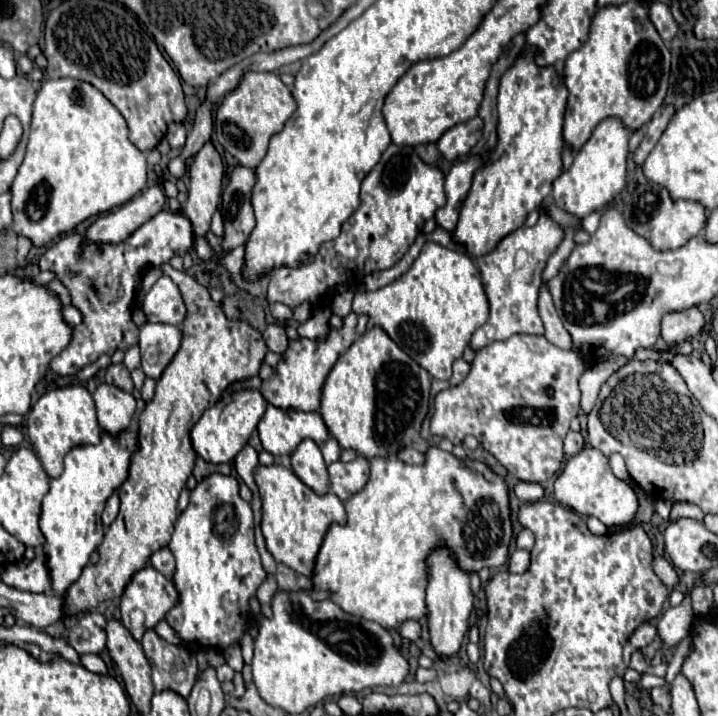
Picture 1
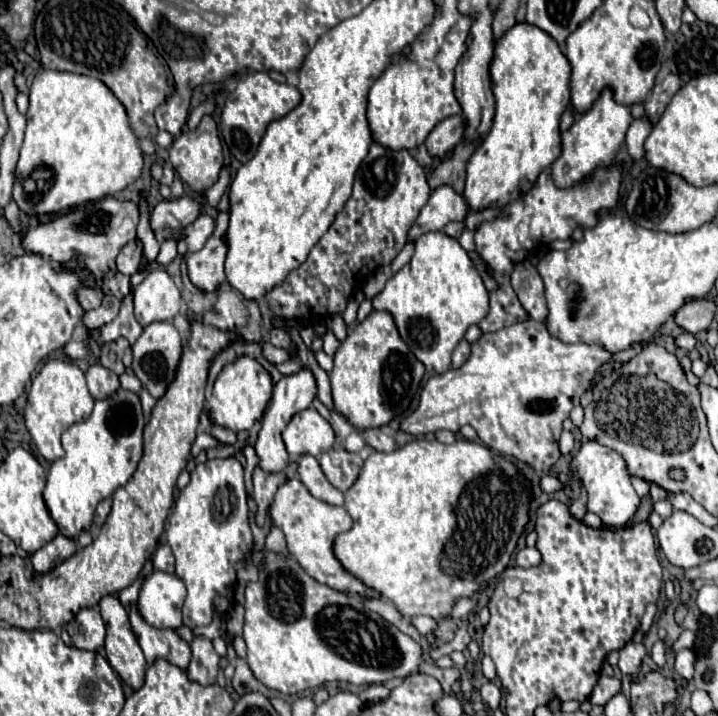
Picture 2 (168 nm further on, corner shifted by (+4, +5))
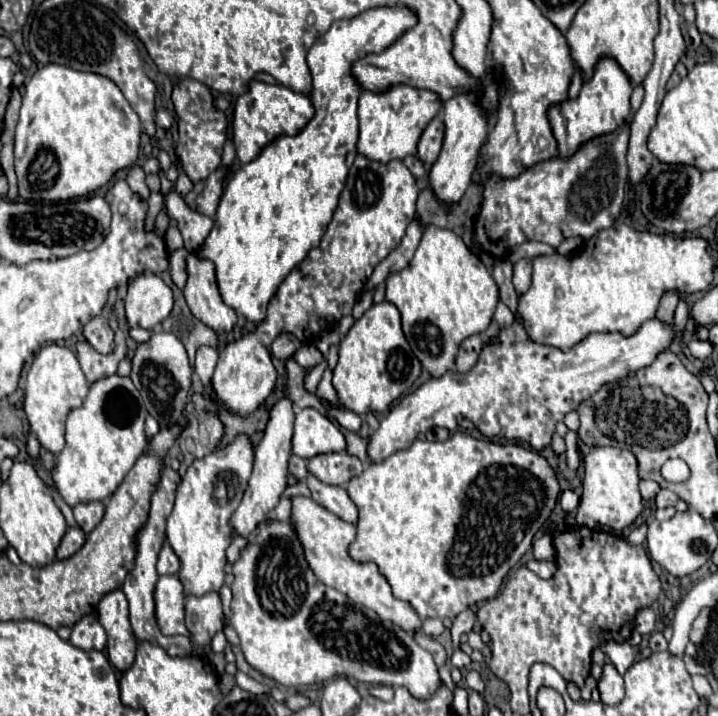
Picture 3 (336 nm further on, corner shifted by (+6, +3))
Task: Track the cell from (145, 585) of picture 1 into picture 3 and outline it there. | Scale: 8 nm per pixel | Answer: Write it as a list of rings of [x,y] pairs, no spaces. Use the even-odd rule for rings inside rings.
[[[164,575],[156,585],[156,619],[162,635],[186,635],[190,631],[184,625],[184,589],[176,575]]]

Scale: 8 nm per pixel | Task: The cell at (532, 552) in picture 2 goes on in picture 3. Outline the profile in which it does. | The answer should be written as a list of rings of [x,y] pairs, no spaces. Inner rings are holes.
[[[530,559],[526,563],[526,567],[530,571],[534,571],[542,579],[550,579],[554,575],[554,571],[556,571],[556,563],[554,561],[536,561],[536,559]]]

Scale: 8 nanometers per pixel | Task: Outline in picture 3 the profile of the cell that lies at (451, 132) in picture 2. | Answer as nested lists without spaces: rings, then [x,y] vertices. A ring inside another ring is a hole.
[[[434,117],[418,141],[418,159],[422,163],[432,165],[434,159],[440,155],[442,135],[444,135],[444,123],[438,117]]]

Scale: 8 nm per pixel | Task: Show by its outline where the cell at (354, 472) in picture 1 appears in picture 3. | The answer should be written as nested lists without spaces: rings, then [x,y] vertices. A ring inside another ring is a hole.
[[[346,451],[326,453],[312,457],[308,461],[308,471],[322,483],[346,487],[352,477],[362,473],[362,461],[354,455],[348,455]]]

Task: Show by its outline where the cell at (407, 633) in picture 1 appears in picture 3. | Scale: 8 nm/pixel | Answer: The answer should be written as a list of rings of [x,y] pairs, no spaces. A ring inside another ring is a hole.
[[[424,619],[422,631],[428,633],[428,635],[432,635],[432,637],[438,637],[444,631],[444,625],[442,625],[440,619]]]

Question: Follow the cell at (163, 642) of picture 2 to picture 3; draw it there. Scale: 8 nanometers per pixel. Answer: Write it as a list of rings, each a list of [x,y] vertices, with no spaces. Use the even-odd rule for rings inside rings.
[[[164,465],[162,471],[160,471],[160,481],[156,483],[156,489],[154,489],[154,495],[150,499],[150,511],[148,511],[148,521],[146,525],[138,531],[136,535],[136,561],[134,561],[134,569],[130,571],[130,575],[126,577],[124,585],[122,585],[122,591],[126,593],[128,597],[128,603],[130,603],[130,623],[132,623],[132,629],[136,633],[136,637],[140,641],[150,641],[154,645],[160,645],[164,647],[170,655],[190,655],[192,651],[192,643],[190,638],[183,635],[176,635],[170,637],[164,637],[158,629],[158,623],[156,623],[156,613],[154,613],[154,587],[156,587],[156,581],[158,581],[158,573],[156,573],[156,559],[158,559],[158,551],[162,549],[162,543],[166,539],[166,517],[168,513],[172,511],[172,505],[174,505],[174,495],[176,495],[176,489],[178,489],[178,483],[180,483],[180,473],[174,471],[170,465]]]

